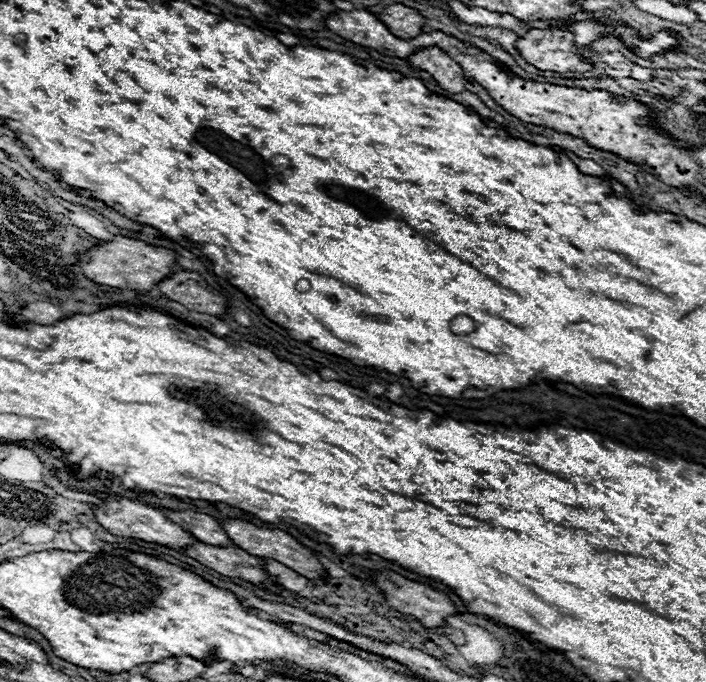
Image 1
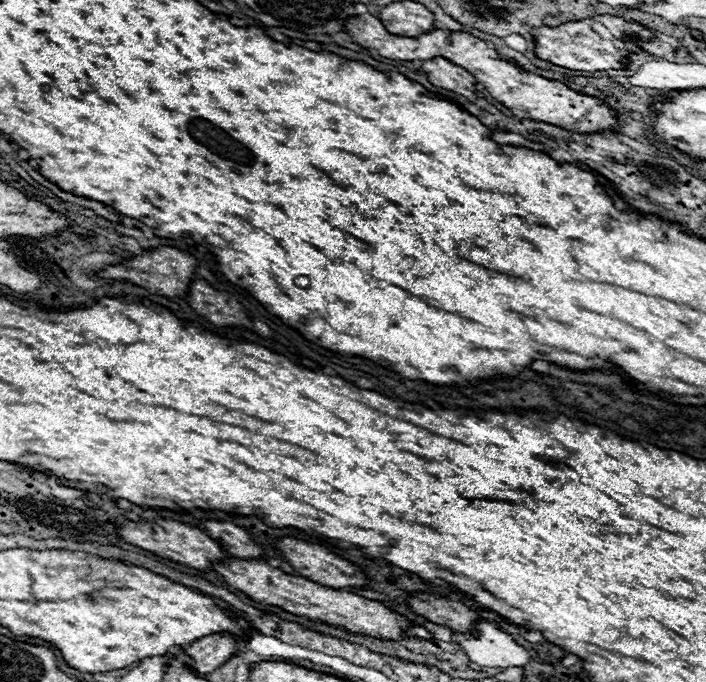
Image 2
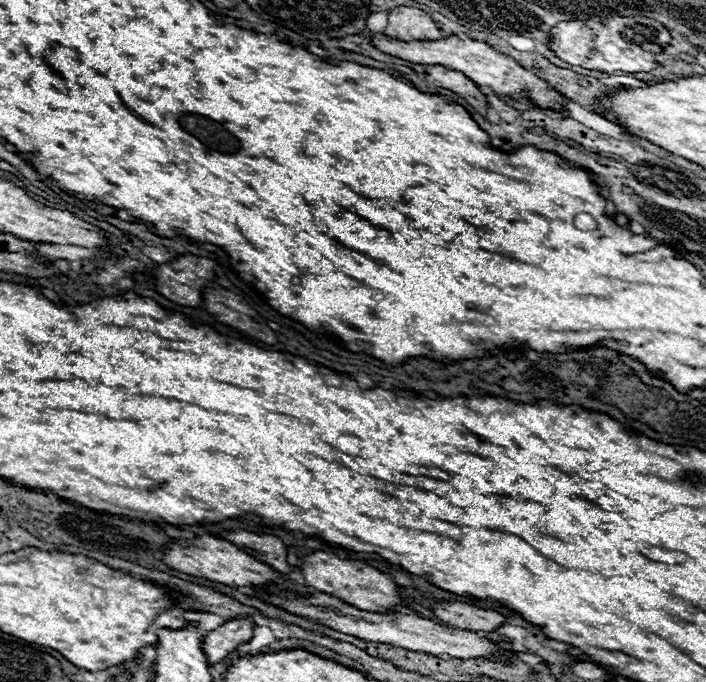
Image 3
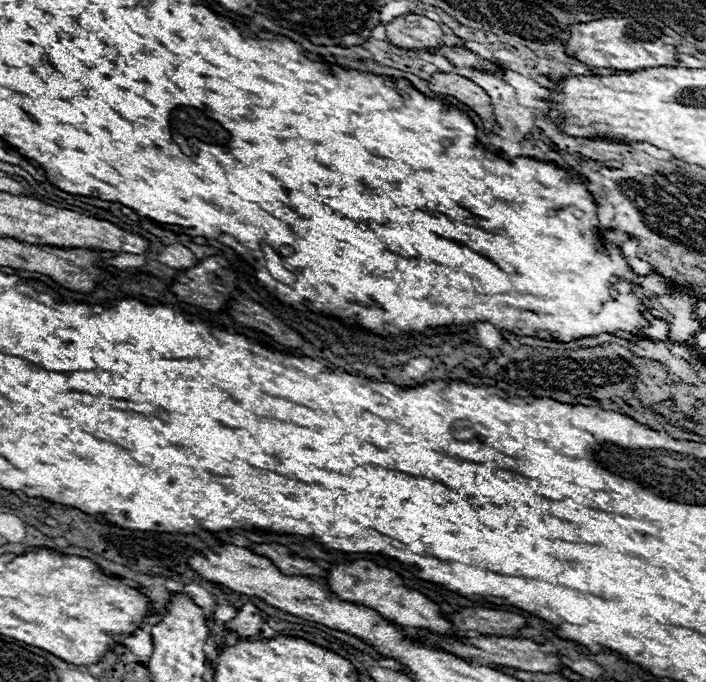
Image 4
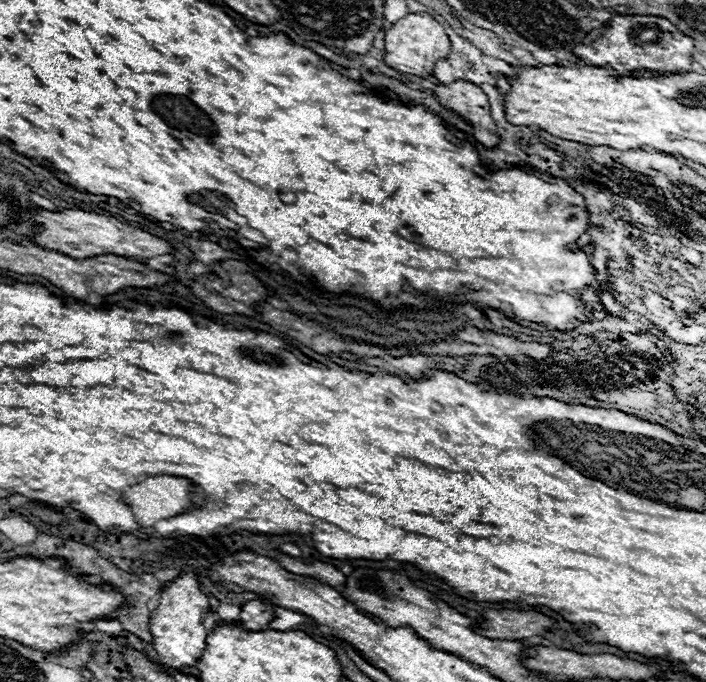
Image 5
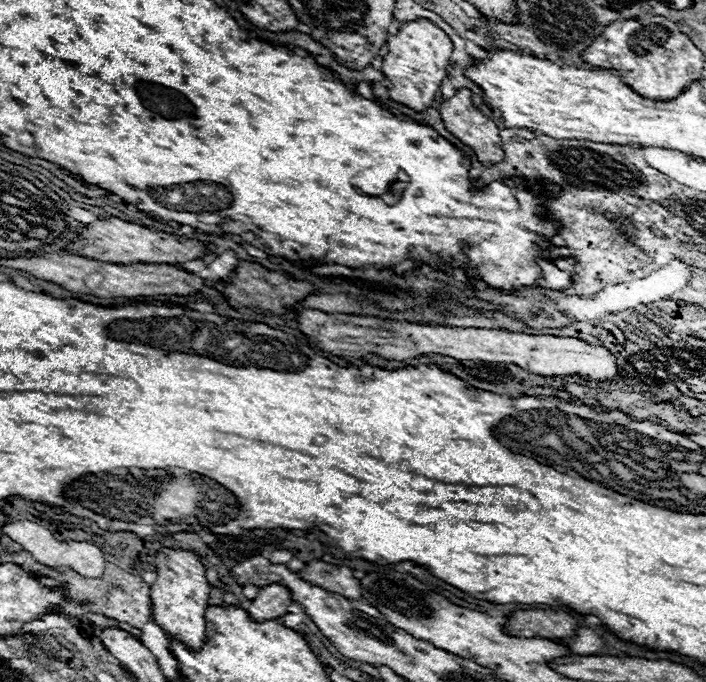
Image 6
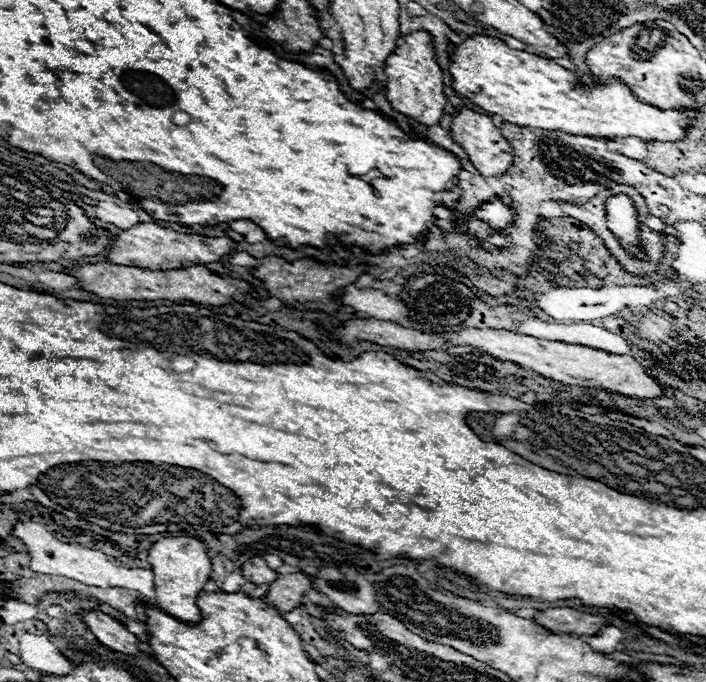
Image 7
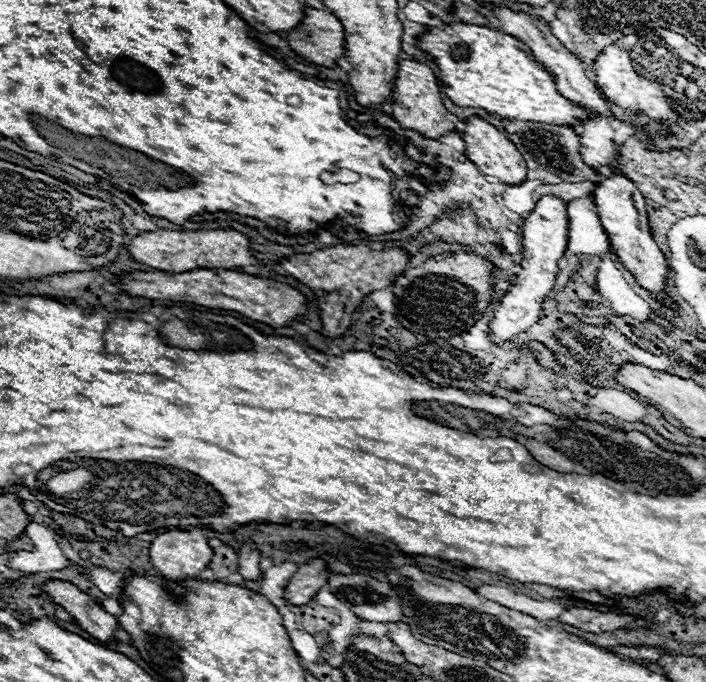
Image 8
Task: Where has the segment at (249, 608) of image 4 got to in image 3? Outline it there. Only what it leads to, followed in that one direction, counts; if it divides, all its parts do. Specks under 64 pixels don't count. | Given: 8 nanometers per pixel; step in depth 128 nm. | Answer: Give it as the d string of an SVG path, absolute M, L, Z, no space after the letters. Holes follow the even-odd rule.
M234 618L224 626L218 626L216 630L208 632L202 642L206 660L210 664L216 664L226 656L230 656L240 644L252 638L252 628L254 628L254 622L250 618Z

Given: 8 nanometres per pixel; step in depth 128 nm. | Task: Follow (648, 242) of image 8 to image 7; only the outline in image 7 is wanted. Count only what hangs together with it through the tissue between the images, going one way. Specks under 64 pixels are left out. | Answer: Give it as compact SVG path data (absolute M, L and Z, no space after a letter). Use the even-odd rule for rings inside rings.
M612 196L606 202L608 212L608 226L620 238L620 242L628 248L636 248L640 244L638 238L638 220L632 200L628 196Z

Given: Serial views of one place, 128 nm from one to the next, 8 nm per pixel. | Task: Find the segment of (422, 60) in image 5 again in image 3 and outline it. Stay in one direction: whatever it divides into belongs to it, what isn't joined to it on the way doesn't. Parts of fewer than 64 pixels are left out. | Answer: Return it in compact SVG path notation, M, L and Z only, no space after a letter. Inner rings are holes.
M396 6L388 10L388 24L384 28L384 34L404 42L442 38L442 30L436 26L430 14L410 6Z

